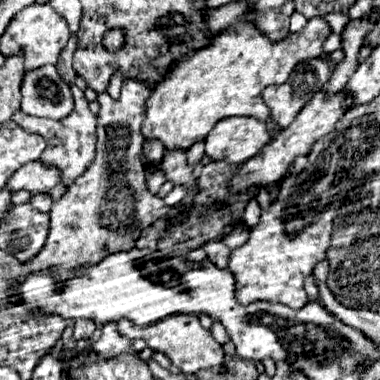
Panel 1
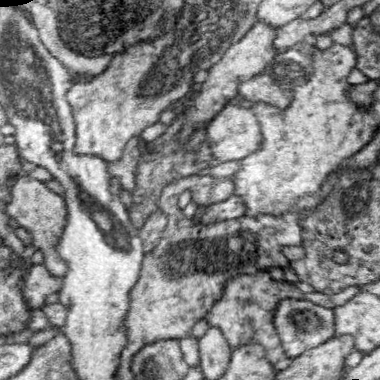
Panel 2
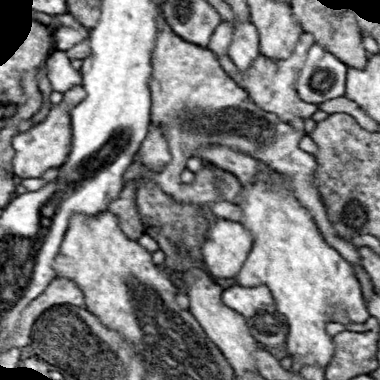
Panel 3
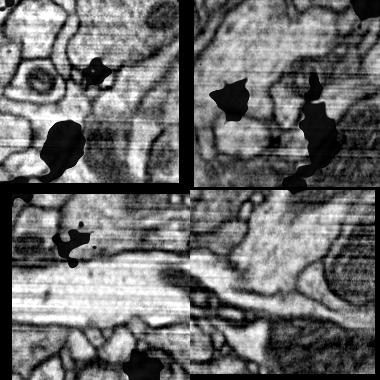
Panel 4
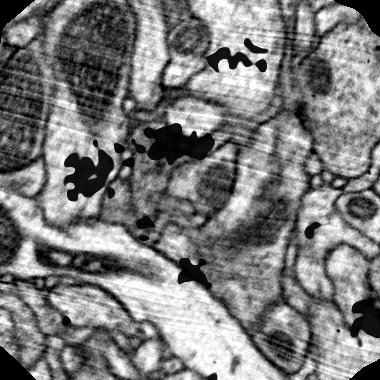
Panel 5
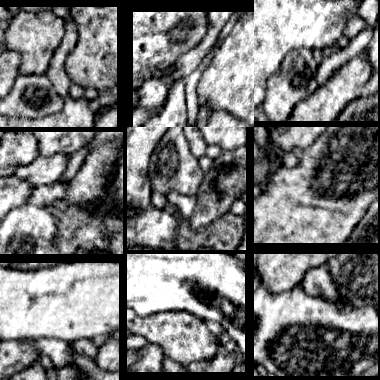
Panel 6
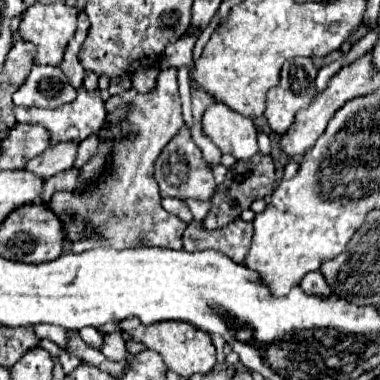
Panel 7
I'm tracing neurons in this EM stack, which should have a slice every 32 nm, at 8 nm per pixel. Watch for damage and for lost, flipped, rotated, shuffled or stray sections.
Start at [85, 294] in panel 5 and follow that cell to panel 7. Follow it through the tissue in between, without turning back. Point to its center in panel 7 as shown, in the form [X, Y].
[186, 350]

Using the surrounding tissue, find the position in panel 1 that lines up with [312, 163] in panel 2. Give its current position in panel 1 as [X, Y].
[205, 72]

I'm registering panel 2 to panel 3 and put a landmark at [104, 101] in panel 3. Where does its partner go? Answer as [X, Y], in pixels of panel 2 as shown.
[90, 267]

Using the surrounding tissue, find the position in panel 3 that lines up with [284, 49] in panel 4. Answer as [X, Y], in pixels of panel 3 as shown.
[301, 310]

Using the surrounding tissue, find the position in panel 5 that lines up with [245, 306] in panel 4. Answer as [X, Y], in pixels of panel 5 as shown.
[53, 244]

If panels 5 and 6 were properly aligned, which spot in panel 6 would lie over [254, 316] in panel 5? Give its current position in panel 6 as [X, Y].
[57, 243]

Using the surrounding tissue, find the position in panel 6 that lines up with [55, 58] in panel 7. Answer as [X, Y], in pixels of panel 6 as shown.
[41, 66]

